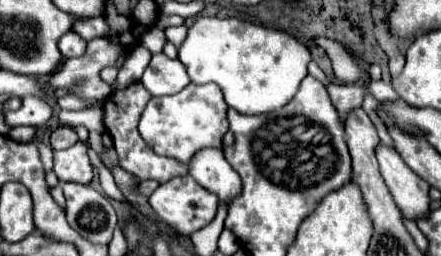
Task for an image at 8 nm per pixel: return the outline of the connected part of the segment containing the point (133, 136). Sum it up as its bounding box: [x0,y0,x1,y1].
[104,84,188,182]

